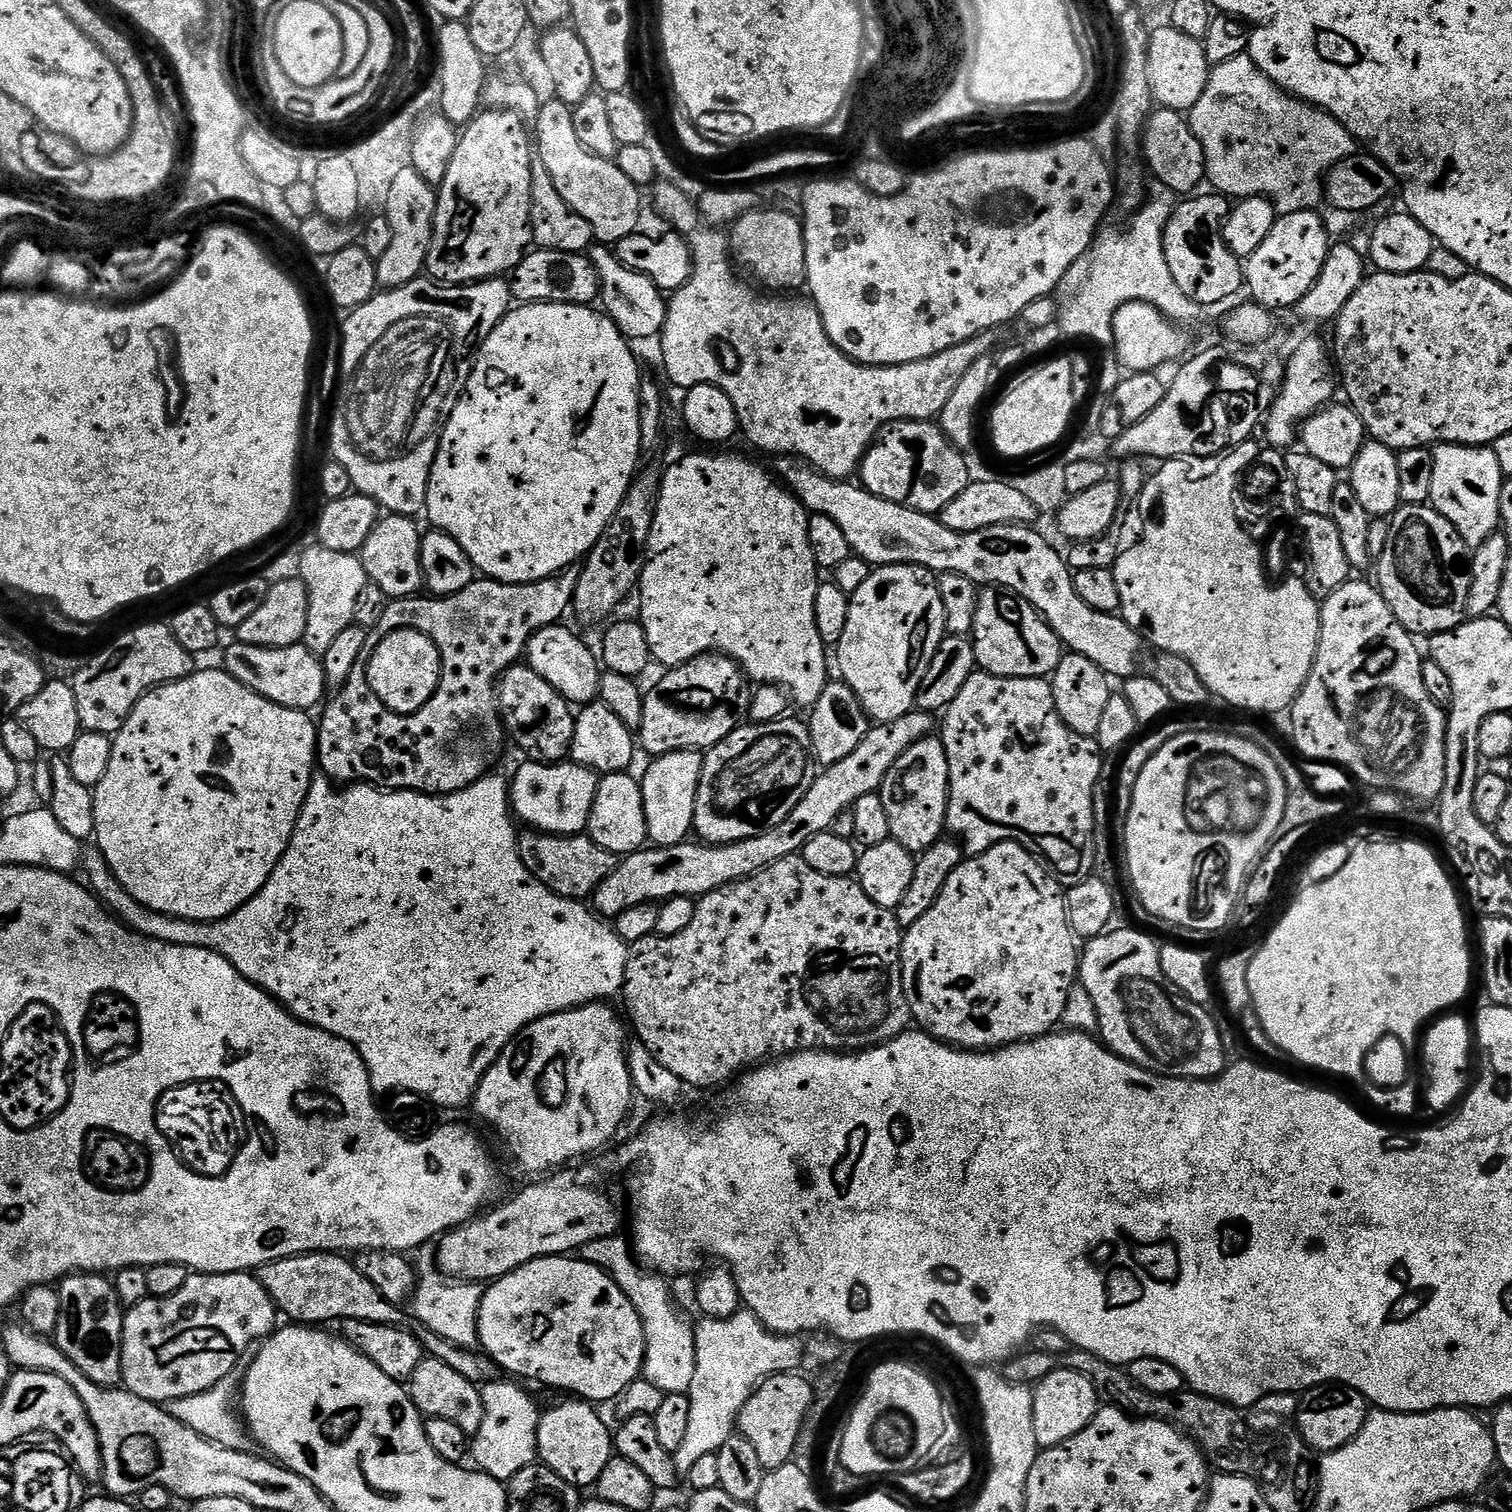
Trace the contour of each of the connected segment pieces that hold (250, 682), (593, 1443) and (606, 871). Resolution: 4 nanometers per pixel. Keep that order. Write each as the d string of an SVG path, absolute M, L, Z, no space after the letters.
M232 642L224 652L222 667L234 679L242 682L242 686L254 690L254 694L262 694L262 698L278 706L286 706L299 712L308 712L316 703L319 705L325 699L324 692L328 688L323 659L302 642L281 648Z
M569 1399L569 1404L560 1404L557 1408L545 1411L540 1418L538 1434L539 1463L545 1468L554 1470L566 1482L581 1490L591 1489L606 1470L606 1462L610 1462L614 1455L614 1436L604 1425L604 1420L595 1412L593 1405L581 1402L579 1399Z
M528 830L525 833L525 836L523 833L519 837L519 841L520 857L526 870L530 870L530 874L534 874L534 878L538 878L542 886L554 890L554 894L562 898L587 901L598 885L616 869L618 863L616 855L602 850L602 846L594 843L587 834L551 836L548 832L535 830Z

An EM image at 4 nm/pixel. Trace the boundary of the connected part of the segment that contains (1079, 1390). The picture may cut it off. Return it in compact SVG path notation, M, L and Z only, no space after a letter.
M1059 1366L1052 1373L1036 1382L1032 1388L1034 1402L1034 1438L1041 1449L1053 1448L1074 1434L1082 1434L1086 1426L1100 1411L1102 1401L1094 1390L1090 1378L1082 1378L1067 1366Z

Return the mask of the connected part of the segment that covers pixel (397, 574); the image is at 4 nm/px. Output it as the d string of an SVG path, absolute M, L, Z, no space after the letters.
M385 515L370 530L370 538L359 550L359 558L366 570L369 581L392 600L406 600L417 595L419 588L425 587L424 571L420 561L420 541L422 531L417 521L410 516Z

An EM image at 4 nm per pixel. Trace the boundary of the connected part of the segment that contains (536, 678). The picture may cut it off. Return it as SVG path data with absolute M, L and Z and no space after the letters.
M521 662L500 675L496 686L498 715L510 740L513 740L533 764L558 764L569 759L576 725L576 712L563 694L554 690L542 674Z

